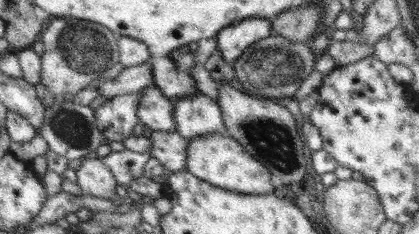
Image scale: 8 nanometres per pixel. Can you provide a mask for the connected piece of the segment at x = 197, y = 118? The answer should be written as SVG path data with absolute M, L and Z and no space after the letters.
M188 95L174 101L173 117L175 131L185 139L203 134L226 134L222 111L208 95Z

